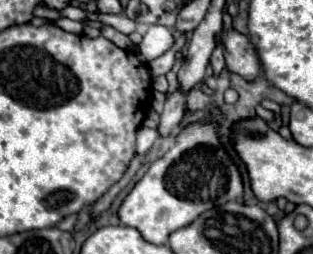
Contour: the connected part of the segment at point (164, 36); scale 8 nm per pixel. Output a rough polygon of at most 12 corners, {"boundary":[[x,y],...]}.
{"boundary":[[150,25],[138,59],[150,63],[174,45],[172,31]]}

